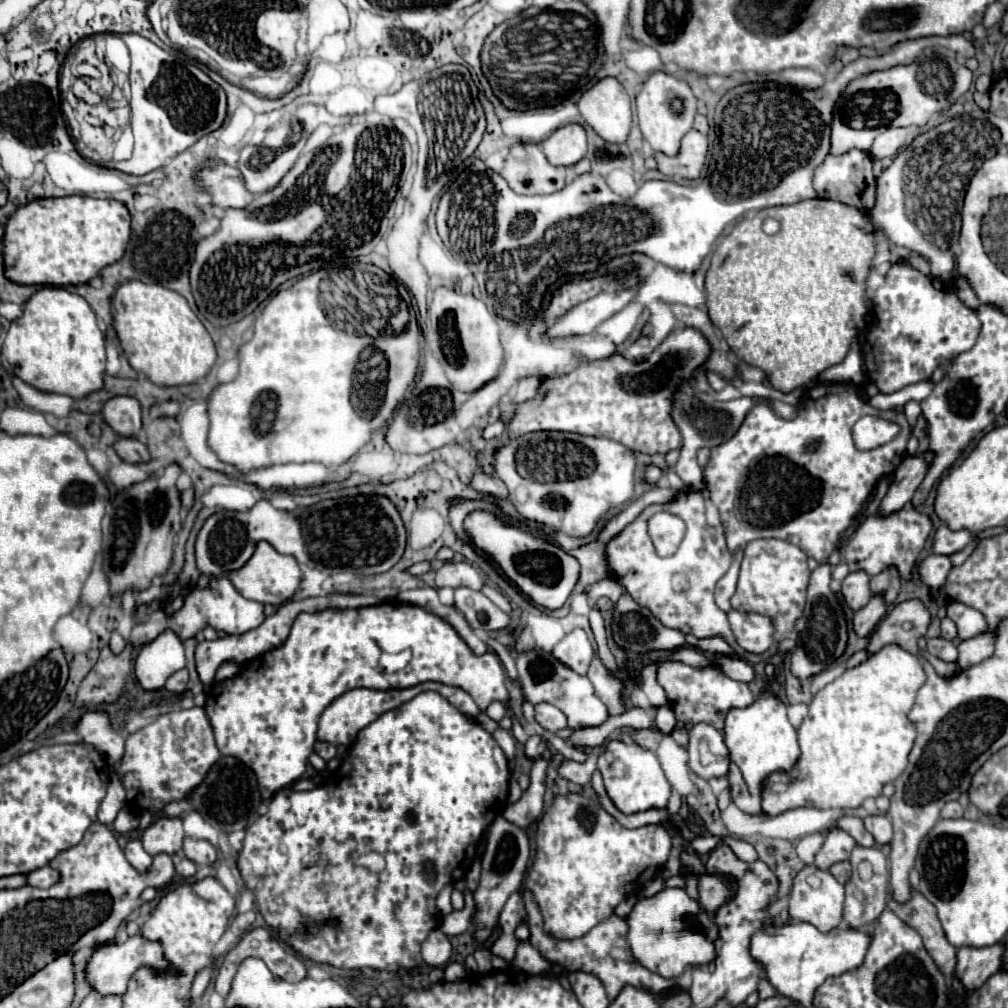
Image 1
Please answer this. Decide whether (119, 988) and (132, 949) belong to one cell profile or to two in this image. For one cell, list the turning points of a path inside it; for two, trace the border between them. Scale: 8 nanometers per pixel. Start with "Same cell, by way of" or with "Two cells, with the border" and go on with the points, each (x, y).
Same cell, by way of (118, 987)

